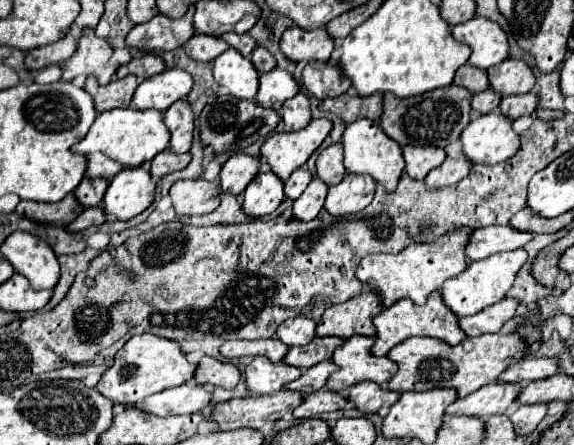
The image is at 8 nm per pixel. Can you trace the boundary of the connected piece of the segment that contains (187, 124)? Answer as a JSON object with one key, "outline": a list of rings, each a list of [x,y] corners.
{"outline":[[[186,100],[174,102],[164,112],[164,124],[170,130],[170,150],[174,154],[182,154],[190,150],[192,130],[194,130],[194,114]]]}

